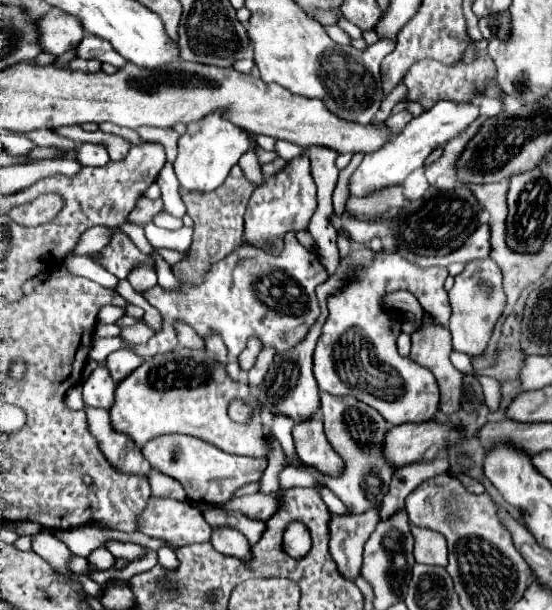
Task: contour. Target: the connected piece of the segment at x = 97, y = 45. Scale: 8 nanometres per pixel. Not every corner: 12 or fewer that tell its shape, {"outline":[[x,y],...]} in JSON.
{"outline":[[85,36],[77,56],[99,60],[117,68],[125,66],[125,58],[103,38]]}

